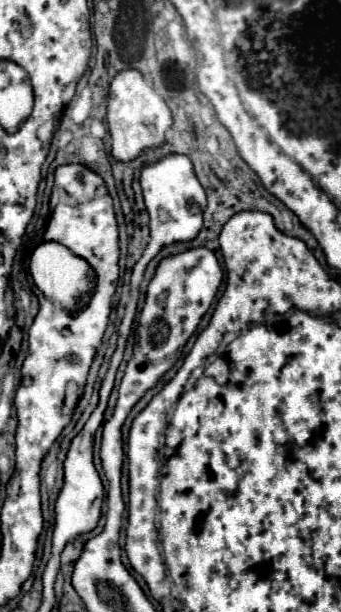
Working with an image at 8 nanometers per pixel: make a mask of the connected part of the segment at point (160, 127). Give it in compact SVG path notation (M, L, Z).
M125 69L117 73L111 83L107 125L111 133L111 155L121 163L129 163L143 151L161 147L165 143L165 133L173 125L173 117L165 99L153 89L153 85L147 83L137 69Z

